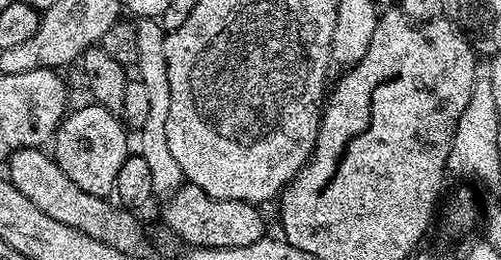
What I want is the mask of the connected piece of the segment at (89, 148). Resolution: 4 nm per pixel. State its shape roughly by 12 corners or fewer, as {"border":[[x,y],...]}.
{"border":[[118,114],[61,118],[51,156],[87,195],[108,198],[131,156]]}

